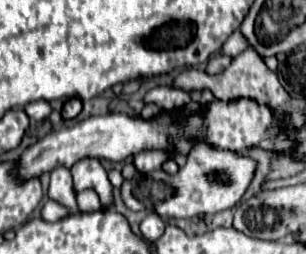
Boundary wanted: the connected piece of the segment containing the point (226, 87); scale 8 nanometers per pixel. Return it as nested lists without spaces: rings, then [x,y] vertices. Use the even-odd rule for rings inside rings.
[[[248,47],[244,53],[240,53],[238,57],[232,59],[232,65],[228,69],[224,69],[218,75],[208,75],[202,69],[186,69],[182,73],[178,73],[174,77],[174,85],[186,89],[186,91],[202,91],[202,89],[212,89],[214,97],[218,99],[236,99],[236,97],[252,97],[258,99],[258,103],[268,103],[270,107],[274,107],[274,111],[282,113],[282,103],[286,101],[286,91],[280,85],[278,77],[274,71],[270,71],[262,57],[256,53],[254,47]]]

